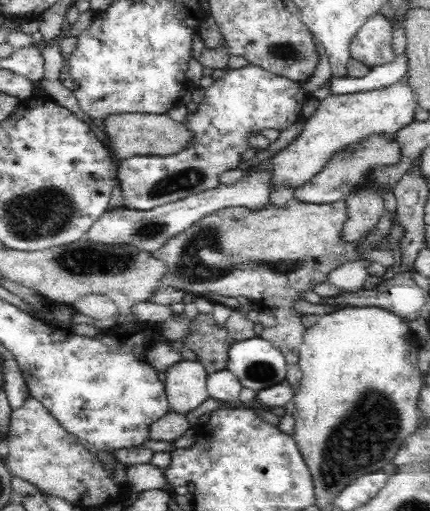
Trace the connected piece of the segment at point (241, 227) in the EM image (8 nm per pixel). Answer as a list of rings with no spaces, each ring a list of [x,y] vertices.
[[[291,198],[285,206],[273,206],[268,202],[260,209],[244,206],[216,210],[194,222],[183,232],[170,238],[166,244],[153,253],[153,257],[167,264],[169,272],[161,284],[179,287],[197,296],[206,296],[207,292],[237,298],[245,296],[249,301],[268,310],[274,323],[265,327],[260,337],[277,347],[286,358],[286,379],[297,390],[301,380],[300,344],[303,342],[305,328],[303,318],[293,306],[301,300],[301,292],[313,290],[317,284],[329,283],[329,274],[351,262],[363,263],[370,253],[391,250],[391,234],[385,234],[379,242],[367,244],[371,230],[365,231],[353,242],[345,241],[345,224],[349,220],[349,209],[344,200],[333,204],[317,204]]]

